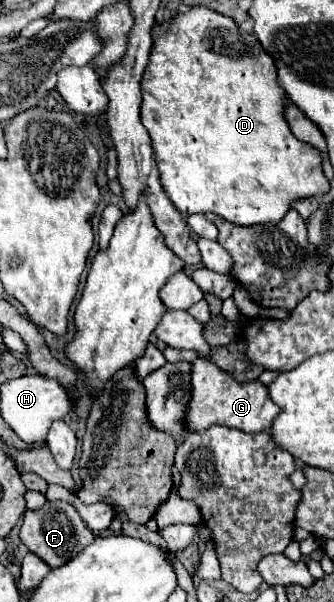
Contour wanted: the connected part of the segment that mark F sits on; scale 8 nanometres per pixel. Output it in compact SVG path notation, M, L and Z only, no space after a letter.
M48 501L40 511L26 511L24 513L20 539L44 563L48 563L50 567L60 567L60 565L68 563L68 559L72 559L80 551L84 551L84 547L88 547L88 543L94 541L94 535L70 503L64 503L64 501L50 503Z

